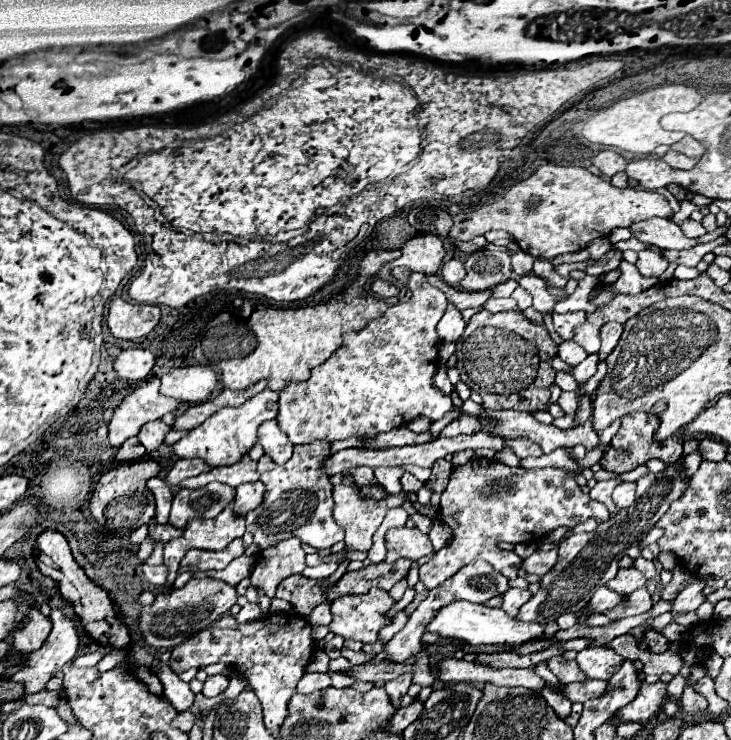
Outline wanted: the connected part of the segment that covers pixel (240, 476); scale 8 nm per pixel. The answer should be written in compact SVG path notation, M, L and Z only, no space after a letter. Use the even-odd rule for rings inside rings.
M243 455L237 463L233 465L227 465L227 467L215 467L203 475L197 475L197 477L191 477L191 479L185 479L183 483L179 483L179 487L183 489L197 489L197 487L203 487L211 481L219 481L219 483L225 483L225 485L231 485L231 487L239 487L243 483L249 483L249 481L257 481L259 479L259 471L257 471L257 463L249 457L249 455Z

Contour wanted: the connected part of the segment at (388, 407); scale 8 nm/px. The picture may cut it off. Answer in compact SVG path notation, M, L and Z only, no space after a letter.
M411 273L409 277L411 297L391 305L383 317L369 321L363 329L343 335L343 347L327 359L327 363L313 367L311 377L303 383L291 383L279 393L279 411L277 423L287 433L293 445L311 443L317 439L337 441L353 435L373 437L381 431L391 431L393 427L405 425L417 415L427 415L431 421L443 419L449 411L455 411L453 401L433 385L433 373L437 371L437 351L439 337L435 325L445 313L447 299L445 293L431 287L423 273Z

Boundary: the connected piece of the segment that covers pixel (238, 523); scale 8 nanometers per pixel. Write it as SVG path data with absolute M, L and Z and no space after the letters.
M233 501L213 519L191 519L183 529L183 535L165 543L165 565L169 567L169 577L165 585L173 585L179 569L181 557L189 549L225 549L231 539L243 537L245 517L235 515Z

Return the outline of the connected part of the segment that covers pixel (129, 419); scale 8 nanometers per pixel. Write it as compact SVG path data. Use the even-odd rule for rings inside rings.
M159 379L145 381L131 395L123 399L123 403L115 409L113 419L109 423L109 443L111 447L121 447L121 443L139 433L139 427L161 419L165 413L177 409L179 401L165 397L159 393Z

